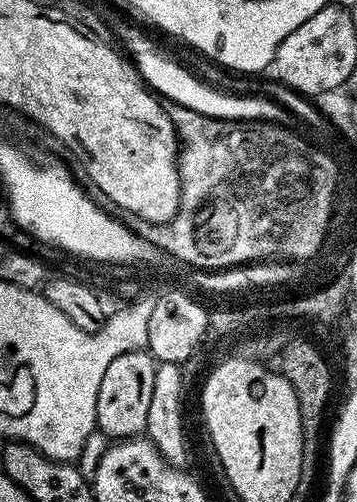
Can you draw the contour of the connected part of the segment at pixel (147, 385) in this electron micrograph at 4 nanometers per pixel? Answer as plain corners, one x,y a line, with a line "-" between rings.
149,350
130,351
116,357
105,377
101,380
101,389
97,389
96,428
111,441
134,439
142,436
149,421
149,400
153,397
153,377
157,362

